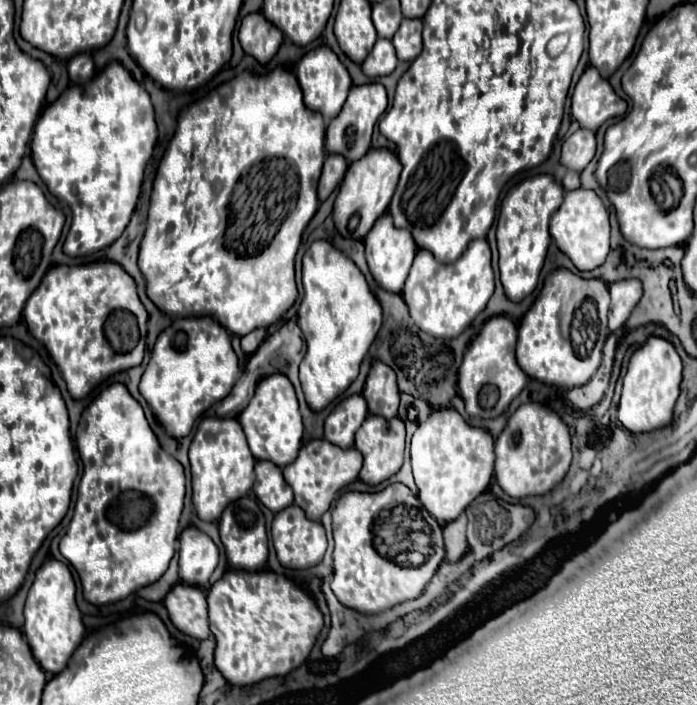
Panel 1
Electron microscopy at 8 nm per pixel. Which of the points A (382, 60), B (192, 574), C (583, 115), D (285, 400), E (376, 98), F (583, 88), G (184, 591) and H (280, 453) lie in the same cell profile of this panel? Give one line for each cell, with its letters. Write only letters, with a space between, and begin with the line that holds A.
A
B
C F
D H
E
G

